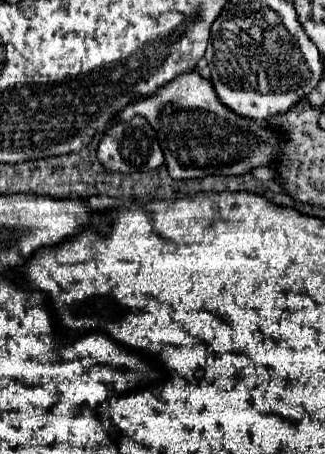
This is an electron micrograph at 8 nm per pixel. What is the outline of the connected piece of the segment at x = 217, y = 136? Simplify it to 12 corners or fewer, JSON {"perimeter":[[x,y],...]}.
{"perimeter":[[178,74],[118,114],[162,136],[176,180],[272,166],[282,134]]}

